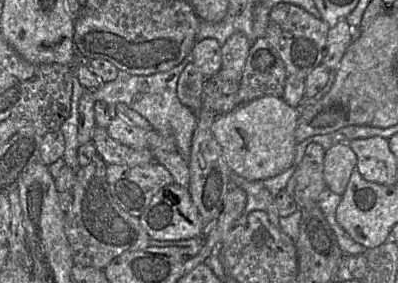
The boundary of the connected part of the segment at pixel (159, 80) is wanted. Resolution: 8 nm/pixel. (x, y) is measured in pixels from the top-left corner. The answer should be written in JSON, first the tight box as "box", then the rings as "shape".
{"box":[91,54,197,159],"shape":[[[190,54],[172,69],[151,75],[134,75],[119,70],[115,80],[104,82],[99,88],[91,90],[93,98],[108,105],[123,103],[132,108],[147,119],[153,129],[163,135],[172,135],[177,149],[188,159],[197,117],[193,110],[180,102],[176,89],[179,76],[189,62],[191,62]]]}

